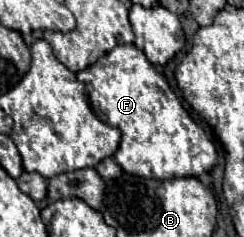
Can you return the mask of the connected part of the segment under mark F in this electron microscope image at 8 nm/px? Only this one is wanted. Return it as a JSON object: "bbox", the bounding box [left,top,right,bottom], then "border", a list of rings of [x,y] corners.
{"bbox":[76,45,218,179],"border":[[[116,45],[96,63],[78,71],[76,79],[84,83],[92,109],[122,131],[122,141],[114,159],[126,173],[150,179],[200,177],[216,165],[218,155],[214,143],[184,109],[164,75],[148,63],[146,55],[136,45]]]}

